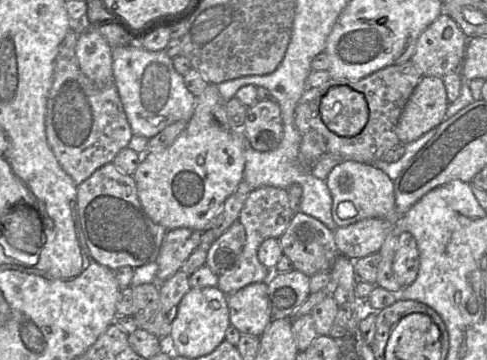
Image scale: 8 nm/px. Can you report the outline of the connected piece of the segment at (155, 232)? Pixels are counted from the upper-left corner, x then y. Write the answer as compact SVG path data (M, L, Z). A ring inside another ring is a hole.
M112 163L97 169L89 178L77 186L77 212L86 245L92 258L111 270L123 266L137 268L155 262L167 230L154 223L144 211L132 175L120 171Z

